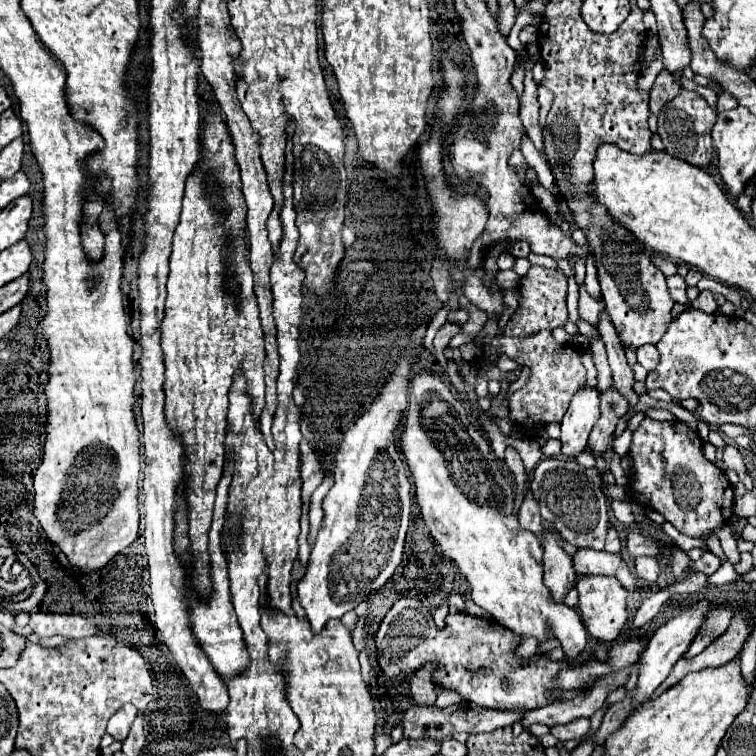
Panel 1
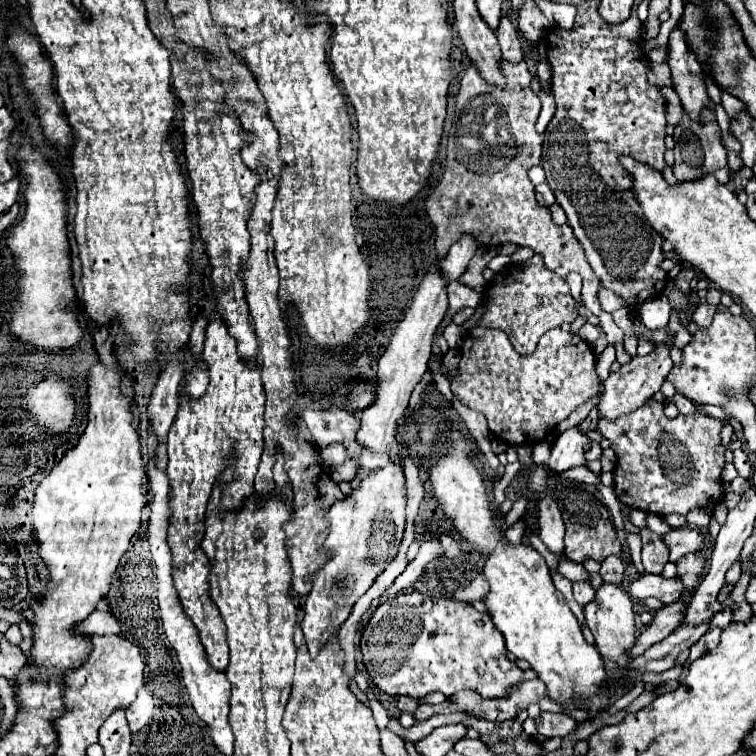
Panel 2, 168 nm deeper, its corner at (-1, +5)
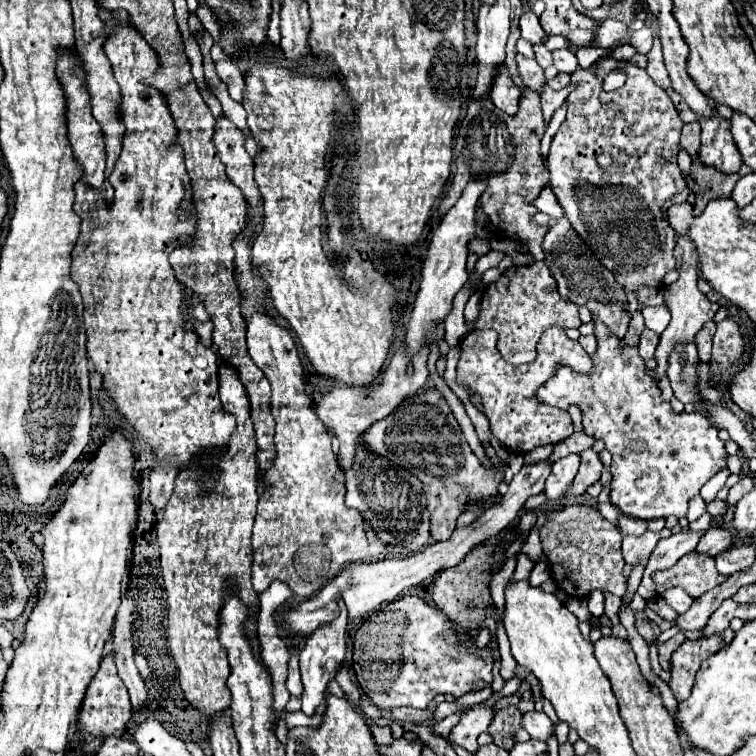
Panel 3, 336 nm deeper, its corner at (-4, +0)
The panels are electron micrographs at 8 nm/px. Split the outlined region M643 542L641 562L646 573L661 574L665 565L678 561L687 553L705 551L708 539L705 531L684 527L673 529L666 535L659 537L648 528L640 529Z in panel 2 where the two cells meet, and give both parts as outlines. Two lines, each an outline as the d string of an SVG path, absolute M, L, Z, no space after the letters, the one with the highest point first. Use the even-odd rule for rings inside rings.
M687 526L666 533L664 541L668 542L671 562L678 561L687 553L705 551L708 547L705 531Z
M648 528L640 529L640 537L643 542L641 550L641 562L646 573L661 574L665 565L670 561L670 550L664 536L659 537Z

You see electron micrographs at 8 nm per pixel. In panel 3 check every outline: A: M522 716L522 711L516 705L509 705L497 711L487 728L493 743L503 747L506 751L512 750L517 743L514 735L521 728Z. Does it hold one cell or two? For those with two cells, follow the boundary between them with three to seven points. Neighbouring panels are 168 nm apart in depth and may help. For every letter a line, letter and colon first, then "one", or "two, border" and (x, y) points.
A: one

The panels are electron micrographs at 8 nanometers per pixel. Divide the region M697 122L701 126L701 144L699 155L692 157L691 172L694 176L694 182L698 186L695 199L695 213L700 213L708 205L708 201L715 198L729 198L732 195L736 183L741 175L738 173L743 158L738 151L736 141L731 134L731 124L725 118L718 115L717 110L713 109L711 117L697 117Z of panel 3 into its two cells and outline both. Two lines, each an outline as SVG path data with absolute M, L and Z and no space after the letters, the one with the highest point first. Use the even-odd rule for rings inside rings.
M713 109L711 117L697 117L701 126L699 156L704 165L714 166L721 173L738 173L743 158L731 134L731 124Z
M699 155L692 157L691 172L694 182L698 186L695 199L695 213L700 213L708 205L708 201L715 198L729 198L736 183L740 180L739 173L721 173L714 166L704 165Z

